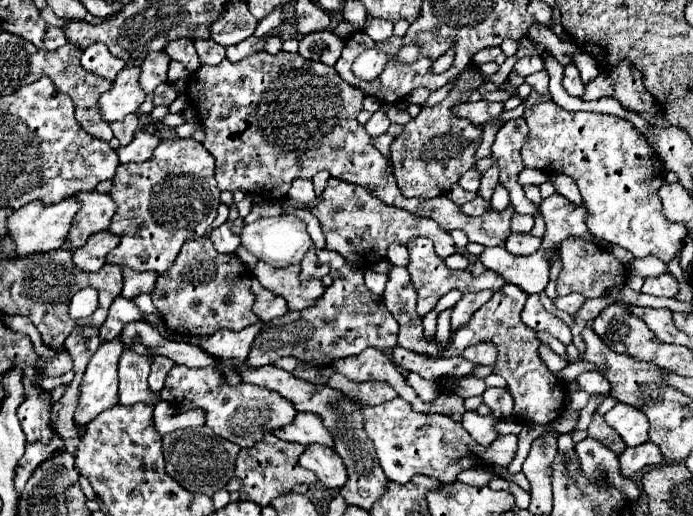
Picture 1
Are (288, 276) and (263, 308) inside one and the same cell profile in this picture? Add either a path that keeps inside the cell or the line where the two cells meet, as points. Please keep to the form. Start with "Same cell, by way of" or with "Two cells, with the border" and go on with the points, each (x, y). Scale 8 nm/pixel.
Two cells, with the border (252, 274), (260, 281), (264, 288), (271, 290), (278, 296), (282, 296), (288, 303), (289, 310)

